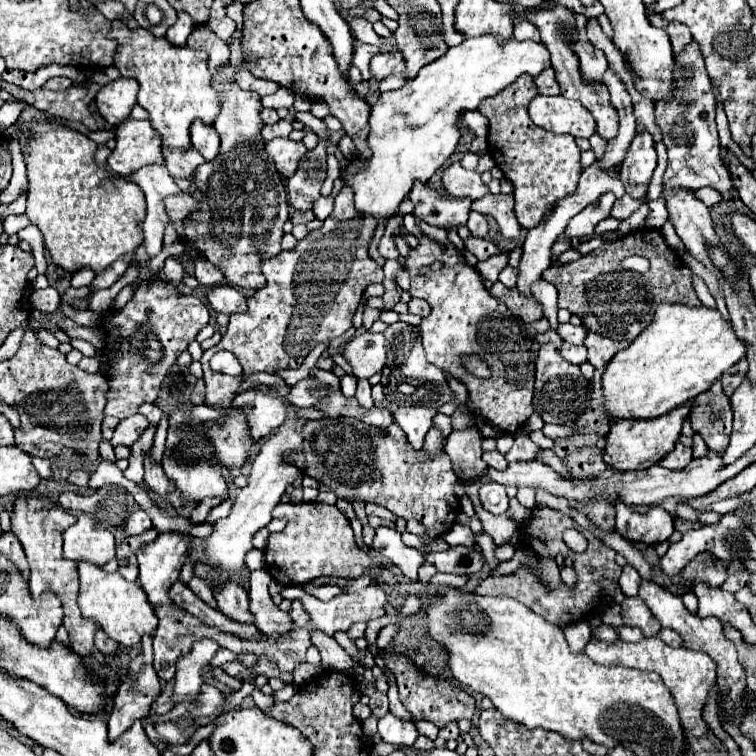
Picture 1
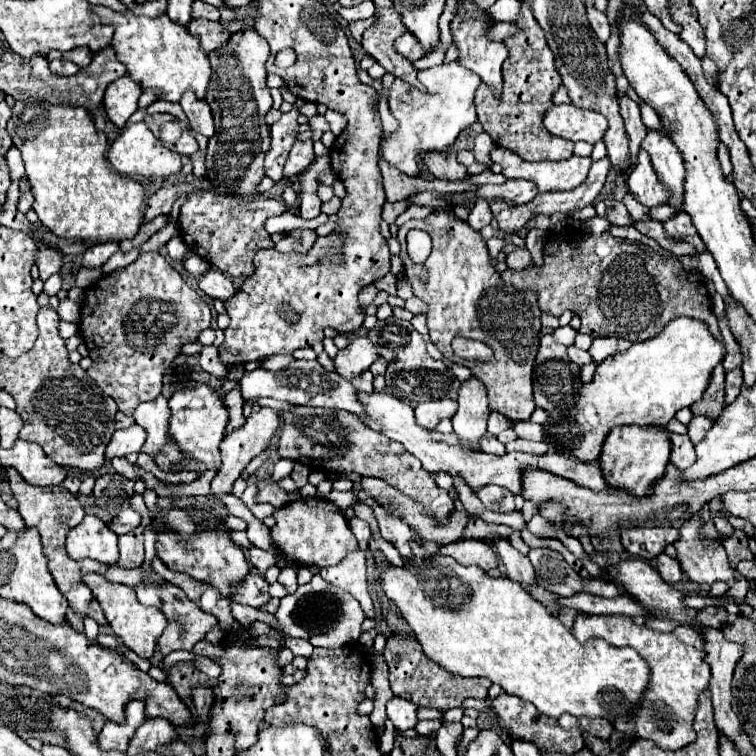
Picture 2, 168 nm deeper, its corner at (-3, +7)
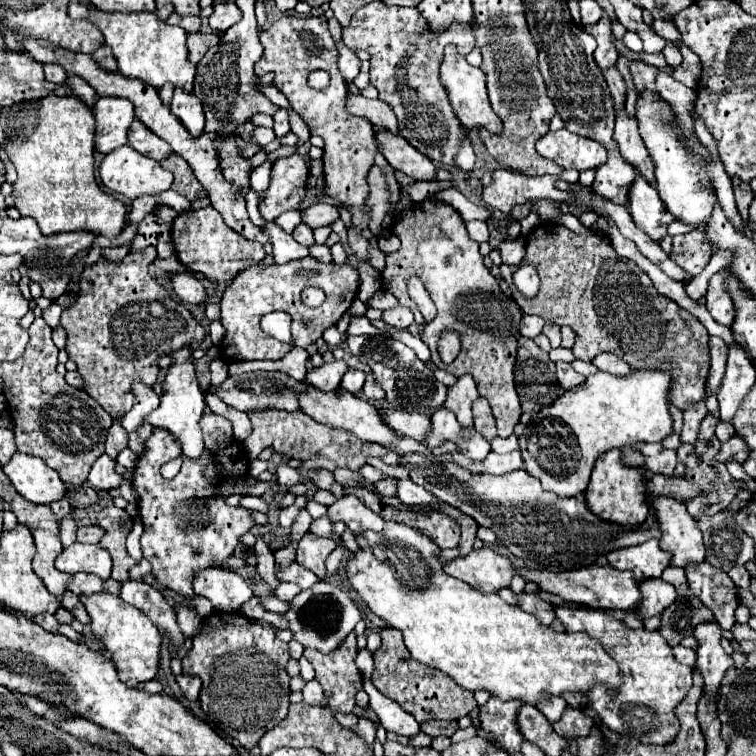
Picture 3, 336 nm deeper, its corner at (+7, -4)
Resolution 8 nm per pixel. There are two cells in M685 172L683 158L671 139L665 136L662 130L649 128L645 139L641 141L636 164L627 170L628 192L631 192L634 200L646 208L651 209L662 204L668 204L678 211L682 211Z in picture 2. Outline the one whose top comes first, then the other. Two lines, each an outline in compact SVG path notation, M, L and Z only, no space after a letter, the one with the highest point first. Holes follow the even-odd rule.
M649 128L645 139L641 141L640 149L651 157L651 165L660 183L672 191L668 205L682 211L683 180L686 179L684 176L686 169L678 148L662 130Z
M643 149L638 152L636 164L627 170L626 180L628 192L631 192L634 200L649 209L668 204L672 195L672 191L660 183L651 165L651 157Z

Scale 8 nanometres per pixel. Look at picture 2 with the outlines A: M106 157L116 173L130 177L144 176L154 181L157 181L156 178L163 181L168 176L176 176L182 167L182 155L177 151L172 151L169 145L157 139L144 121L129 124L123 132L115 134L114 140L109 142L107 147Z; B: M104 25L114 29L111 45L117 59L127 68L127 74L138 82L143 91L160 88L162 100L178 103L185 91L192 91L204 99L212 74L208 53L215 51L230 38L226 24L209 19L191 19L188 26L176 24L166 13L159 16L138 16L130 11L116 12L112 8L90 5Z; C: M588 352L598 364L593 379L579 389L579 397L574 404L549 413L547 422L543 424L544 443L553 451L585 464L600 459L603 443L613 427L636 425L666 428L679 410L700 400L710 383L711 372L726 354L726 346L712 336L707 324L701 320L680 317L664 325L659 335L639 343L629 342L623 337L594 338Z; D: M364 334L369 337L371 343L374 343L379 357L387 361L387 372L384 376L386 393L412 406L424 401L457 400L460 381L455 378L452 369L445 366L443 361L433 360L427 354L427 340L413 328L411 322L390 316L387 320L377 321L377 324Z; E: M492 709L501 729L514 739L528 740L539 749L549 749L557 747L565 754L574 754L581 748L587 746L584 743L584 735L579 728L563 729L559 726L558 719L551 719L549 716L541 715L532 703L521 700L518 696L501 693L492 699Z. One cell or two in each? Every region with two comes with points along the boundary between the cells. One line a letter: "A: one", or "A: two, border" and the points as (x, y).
A: one
B: two, border (187, 26), (187, 30), (198, 40), (199, 47), (207, 53)
C: two, border (632, 343), (626, 350), (608, 356), (598, 364)
D: one
E: one

